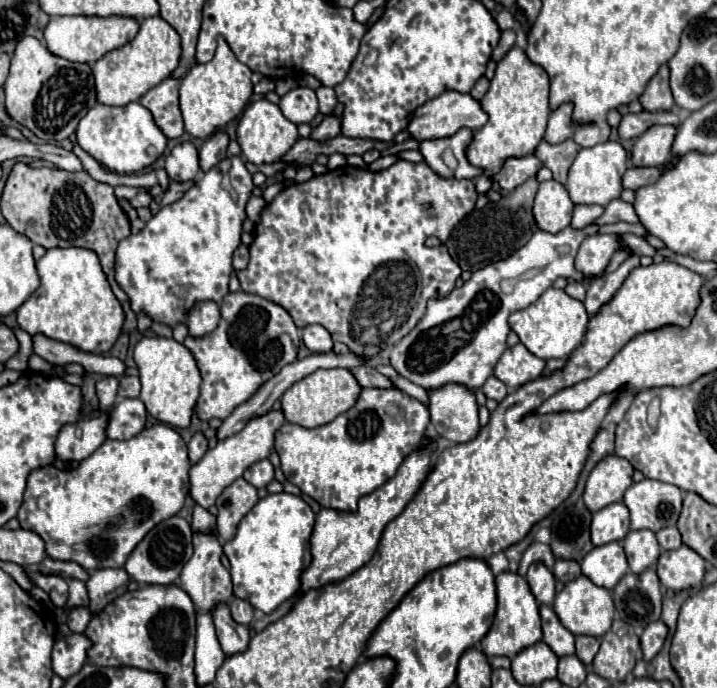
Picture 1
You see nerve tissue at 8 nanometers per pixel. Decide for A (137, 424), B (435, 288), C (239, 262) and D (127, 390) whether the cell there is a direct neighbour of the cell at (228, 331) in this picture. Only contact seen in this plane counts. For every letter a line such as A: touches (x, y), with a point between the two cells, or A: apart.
A: apart
B: touches (274, 303)
C: apart
D: apart

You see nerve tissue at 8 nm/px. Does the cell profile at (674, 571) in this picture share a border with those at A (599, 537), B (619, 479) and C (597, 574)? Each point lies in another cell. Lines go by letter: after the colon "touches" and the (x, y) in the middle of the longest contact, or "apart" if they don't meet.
A: apart
B: apart
C: apart

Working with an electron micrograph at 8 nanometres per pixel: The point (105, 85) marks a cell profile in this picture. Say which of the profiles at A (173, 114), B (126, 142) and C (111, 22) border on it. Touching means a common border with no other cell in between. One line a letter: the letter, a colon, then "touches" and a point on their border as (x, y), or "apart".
A: touches (153, 87)
B: touches (117, 106)
C: touches (120, 46)

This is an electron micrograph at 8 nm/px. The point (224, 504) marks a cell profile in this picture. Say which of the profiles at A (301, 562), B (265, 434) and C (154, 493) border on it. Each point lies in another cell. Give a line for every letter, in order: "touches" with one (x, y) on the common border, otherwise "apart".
A: touches (240, 521)
B: touches (225, 487)
C: apart

